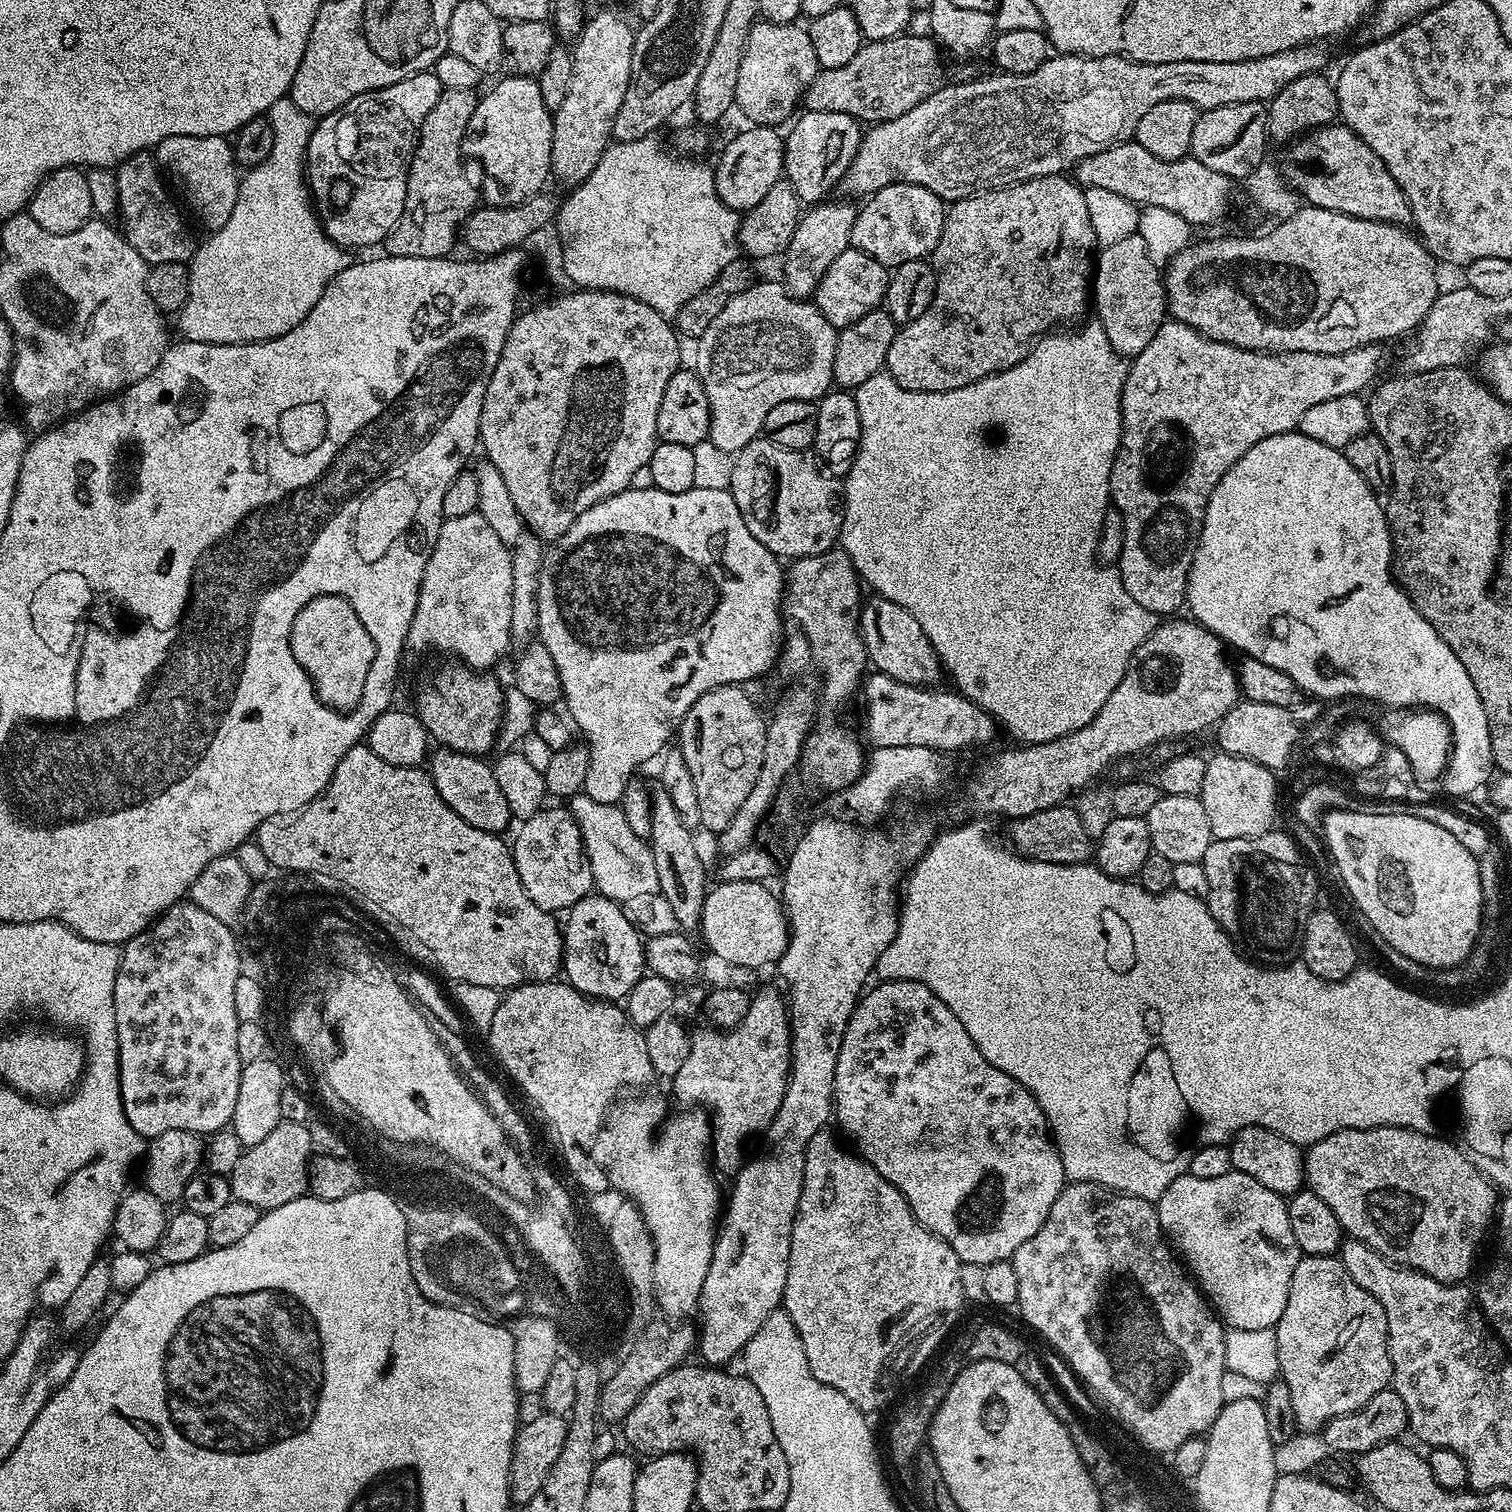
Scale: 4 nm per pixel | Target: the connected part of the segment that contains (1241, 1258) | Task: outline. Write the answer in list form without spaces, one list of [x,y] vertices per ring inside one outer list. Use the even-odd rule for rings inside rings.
[[[1233,1170],[1218,1178],[1194,1178],[1187,1174],[1174,1178],[1174,1182],[1170,1182],[1170,1186],[1166,1186],[1166,1190],[1160,1195],[1159,1200],[1155,1201],[1155,1205],[1161,1232],[1170,1241],[1175,1255],[1186,1265],[1193,1281],[1203,1292],[1204,1299],[1208,1301],[1221,1321],[1229,1329],[1266,1330],[1275,1328],[1278,1318],[1282,1318],[1282,1310],[1286,1310],[1286,1298],[1290,1294],[1290,1278],[1294,1278],[1294,1266],[1298,1266],[1302,1255],[1298,1242],[1294,1242],[1294,1230],[1290,1230],[1290,1214],[1285,1197],[1279,1196],[1274,1190],[1266,1190],[1266,1186],[1262,1186],[1262,1182],[1250,1178],[1250,1174],[1242,1174]]]

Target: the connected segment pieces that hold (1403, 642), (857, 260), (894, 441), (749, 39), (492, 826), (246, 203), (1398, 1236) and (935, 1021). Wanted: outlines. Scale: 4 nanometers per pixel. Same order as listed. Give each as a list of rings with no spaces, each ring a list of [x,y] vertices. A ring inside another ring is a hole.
[[[1300,431],[1274,434],[1270,438],[1262,438],[1226,474],[1222,474],[1222,482],[1214,486],[1214,494],[1210,494],[1210,502],[1206,506],[1206,518],[1202,526],[1200,541],[1194,554],[1192,569],[1188,575],[1188,598],[1186,608],[1191,619],[1204,628],[1208,628],[1219,640],[1223,640],[1229,649],[1237,648],[1245,657],[1266,662],[1266,666],[1274,666],[1274,670],[1282,670],[1282,674],[1290,674],[1300,687],[1301,693],[1317,696],[1323,702],[1347,701],[1357,696],[1360,700],[1377,700],[1386,704],[1389,709],[1429,709],[1440,713],[1448,721],[1451,728],[1451,756],[1444,768],[1442,785],[1452,796],[1472,796],[1480,787],[1493,779],[1494,765],[1492,747],[1490,746],[1490,730],[1486,710],[1478,698],[1478,690],[1474,690],[1474,682],[1470,682],[1470,674],[1466,674],[1466,666],[1446,646],[1446,642],[1436,633],[1434,626],[1422,618],[1422,614],[1412,604],[1407,592],[1396,583],[1392,567],[1392,535],[1388,529],[1388,514],[1381,497],[1366,484],[1362,474],[1350,464],[1343,451],[1330,446],[1322,446],[1322,442],[1314,442],[1314,438],[1306,438]]]
[[[849,246],[822,274],[814,293],[814,303],[819,312],[824,315],[837,330],[849,328],[858,318],[866,318],[866,314],[877,311],[883,305],[884,295],[890,272],[882,262],[870,258],[870,254],[860,252]]]
[[[1092,322],[1092,324],[1086,325],[1085,328],[1078,329],[1077,332],[1068,331],[1072,330],[1056,330],[1051,334],[1041,336],[1032,345],[1031,350],[1026,354],[1026,358],[1022,358],[1022,362],[1018,362],[1001,372],[995,372],[993,376],[987,376],[978,382],[970,382],[966,386],[958,386],[958,390],[946,390],[945,392],[915,392],[914,390],[906,390],[902,386],[898,386],[898,382],[884,370],[876,372],[870,378],[866,378],[866,382],[862,382],[854,389],[854,395],[858,402],[858,414],[862,422],[862,438],[860,439],[860,445],[858,446],[856,457],[850,466],[848,475],[843,477],[842,480],[842,487],[844,489],[844,521],[842,522],[838,544],[856,568],[856,575],[860,577],[867,587],[868,584],[872,587],[871,591],[875,595],[886,598],[890,602],[898,602],[898,606],[902,606],[902,610],[910,610],[910,614],[914,614],[914,622],[918,622],[918,626],[922,626],[926,638],[930,638],[934,650],[940,655],[943,671],[947,675],[948,672],[952,675],[952,680],[956,683],[953,684],[955,691],[959,692],[961,696],[965,696],[968,700],[973,700],[978,706],[982,706],[982,710],[991,712],[996,717],[997,725],[1003,731],[1005,728],[1016,739],[1013,741],[1020,746],[1050,742],[1054,738],[1085,728],[1096,717],[1098,710],[1102,710],[1102,706],[1106,706],[1106,698],[1110,698],[1110,694],[1114,694],[1118,682],[1122,682],[1122,678],[1128,673],[1138,646],[1154,631],[1158,623],[1158,617],[1155,612],[1138,606],[1138,602],[1134,602],[1134,598],[1130,598],[1130,594],[1126,594],[1126,586],[1122,586],[1122,578],[1115,567],[1103,568],[1102,565],[1096,564],[1096,547],[1099,546],[1100,535],[1104,532],[1104,519],[1108,516],[1108,508],[1110,512],[1110,501],[1112,498],[1110,474],[1112,473],[1112,463],[1116,457],[1116,451],[1120,448],[1120,439],[1122,438],[1122,414],[1120,413],[1120,407],[1122,406],[1122,390],[1128,377],[1129,361],[1125,357],[1119,356],[1114,350],[1114,346],[1110,346],[1110,342],[1106,338],[1106,330],[1098,322]]]
[[[761,19],[753,24],[744,37],[738,66],[735,107],[748,108],[748,92],[764,92],[764,80],[812,81],[820,71],[818,58],[814,58],[814,42],[810,42],[807,27],[799,23],[771,24]]]
[[[437,747],[430,756],[430,775],[442,802],[458,814],[470,826],[497,834],[507,833],[508,823],[513,823],[510,806],[502,789],[498,786],[493,765],[487,759],[455,752],[449,748]]]
[[[290,98],[274,102],[266,114],[274,130],[274,147],[266,162],[247,169],[241,175],[238,202],[230,213],[230,222],[211,233],[204,245],[193,251],[188,270],[190,294],[186,306],[178,314],[180,333],[190,342],[207,344],[253,344],[256,340],[273,340],[286,334],[322,298],[322,290],[350,263],[349,253],[339,248],[320,224],[310,199],[306,183],[306,157],[308,143],[314,127],[313,117],[307,116]]]
[[[1347,1128],[1330,1134],[1330,1138],[1322,1138],[1322,1142],[1311,1145],[1307,1149],[1304,1159],[1306,1184],[1311,1192],[1318,1194],[1318,1198],[1322,1198],[1322,1202],[1326,1202],[1326,1206],[1330,1206],[1330,1210],[1334,1210],[1334,1218],[1338,1218],[1338,1222],[1351,1239],[1370,1246],[1370,1250],[1382,1254],[1382,1258],[1386,1258],[1391,1264],[1412,1268],[1415,1272],[1426,1274],[1443,1284],[1459,1284],[1467,1281],[1467,1276],[1471,1274],[1472,1267],[1476,1264],[1480,1243],[1483,1242],[1488,1227],[1491,1224],[1493,1227],[1494,1217],[1498,1212],[1498,1189],[1484,1175],[1478,1167],[1477,1161],[1459,1143],[1451,1144],[1448,1140],[1451,1139],[1445,1138],[1443,1135],[1431,1136],[1409,1128]]]
[[[885,980],[877,985],[877,988],[869,987],[863,993],[844,1031],[832,1083],[835,1123],[840,1123],[841,1130],[852,1139],[851,1147],[860,1157],[874,1166],[874,1170],[878,1170],[886,1182],[893,1184],[904,1195],[918,1222],[922,1222],[924,1228],[951,1246],[961,1264],[986,1265],[999,1260],[1011,1260],[1014,1250],[1018,1250],[1022,1242],[1034,1238],[1034,1234],[1042,1230],[1050,1214],[1050,1206],[1054,1206],[1054,1198],[1058,1198],[1066,1183],[1062,1158],[1049,1133],[1048,1120],[1022,1082],[1010,1078],[1010,1074],[998,1070],[998,1066],[990,1066],[990,1062],[982,1058],[982,1050],[978,1050],[978,1046],[974,1046],[974,1038],[966,1034],[966,1026],[954,1018],[954,1010],[950,1010],[950,1006],[946,1006],[946,1002],[942,1002],[934,990],[913,980]]]

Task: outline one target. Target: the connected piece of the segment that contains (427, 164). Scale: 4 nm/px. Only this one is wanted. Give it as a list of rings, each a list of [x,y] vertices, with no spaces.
[[[473,90],[441,91],[438,102],[430,114],[420,124],[420,135],[416,138],[416,149],[412,152],[412,161],[408,164],[408,181],[406,182],[406,202],[402,210],[402,218],[394,226],[394,230],[384,240],[383,251],[390,256],[409,256],[410,258],[444,258],[455,244],[464,227],[464,221],[477,207],[482,192],[474,181],[468,177],[468,168],[464,154],[464,135],[470,122],[470,114],[474,114],[478,96]]]

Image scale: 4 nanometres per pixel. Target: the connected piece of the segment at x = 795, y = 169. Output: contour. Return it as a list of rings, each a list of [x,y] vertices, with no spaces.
[[[805,111],[803,115],[797,118],[796,125],[784,136],[784,171],[782,176],[791,195],[793,192],[798,199],[805,200],[805,205],[812,206],[823,201],[827,197],[824,195],[827,194],[832,184],[836,183],[837,185],[843,179],[845,170],[853,157],[856,156],[856,151],[859,148],[862,128],[853,116],[841,112]]]

